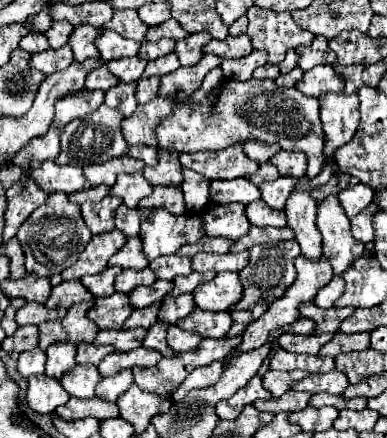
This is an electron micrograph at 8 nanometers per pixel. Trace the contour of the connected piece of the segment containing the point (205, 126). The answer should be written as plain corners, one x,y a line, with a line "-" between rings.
274,80
220,82
200,102
182,102
174,112
160,120
156,128
158,148
166,152
220,150
244,140
264,140
280,144
282,150
302,150
308,156
306,176
316,176
324,166
324,132
320,128
320,104
316,98
302,96
296,88
278,86

